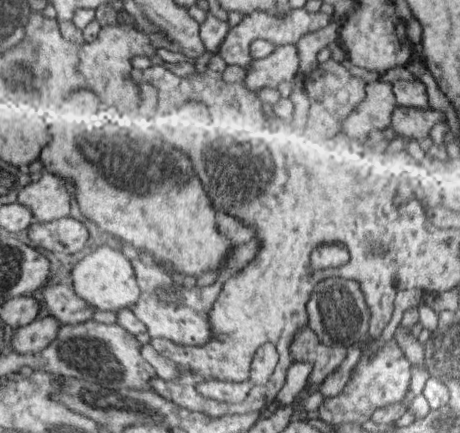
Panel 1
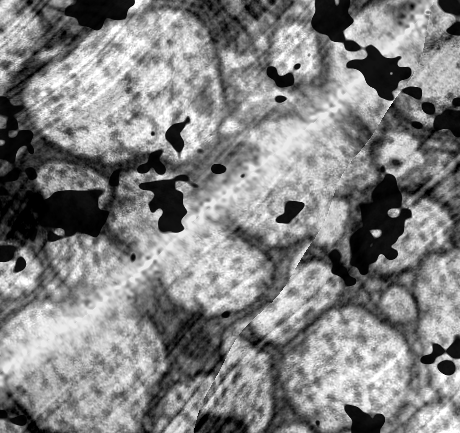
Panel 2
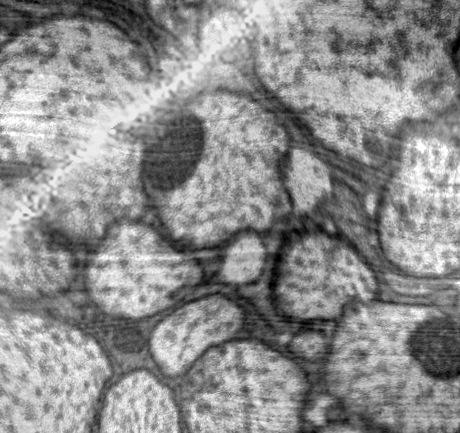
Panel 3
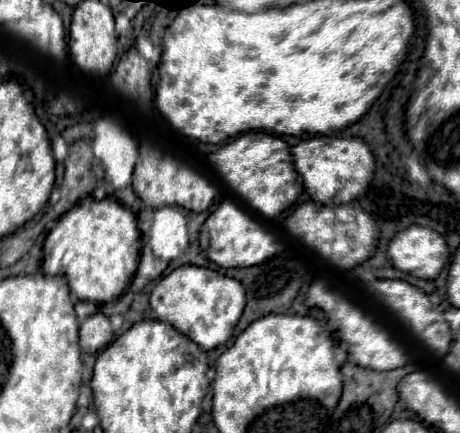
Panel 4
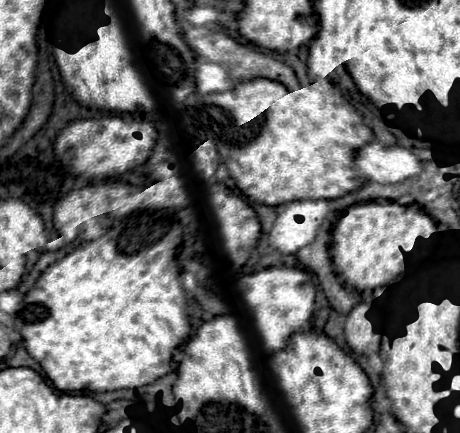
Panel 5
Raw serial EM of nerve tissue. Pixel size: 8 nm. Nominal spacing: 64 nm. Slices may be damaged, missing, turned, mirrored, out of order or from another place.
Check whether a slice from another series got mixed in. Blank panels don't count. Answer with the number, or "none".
1

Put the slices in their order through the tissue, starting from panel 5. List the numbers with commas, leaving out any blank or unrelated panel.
5, 2, 4, 3

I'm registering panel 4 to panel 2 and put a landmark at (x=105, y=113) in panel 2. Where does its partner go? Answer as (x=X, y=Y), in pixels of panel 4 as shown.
(x=301, y=90)

